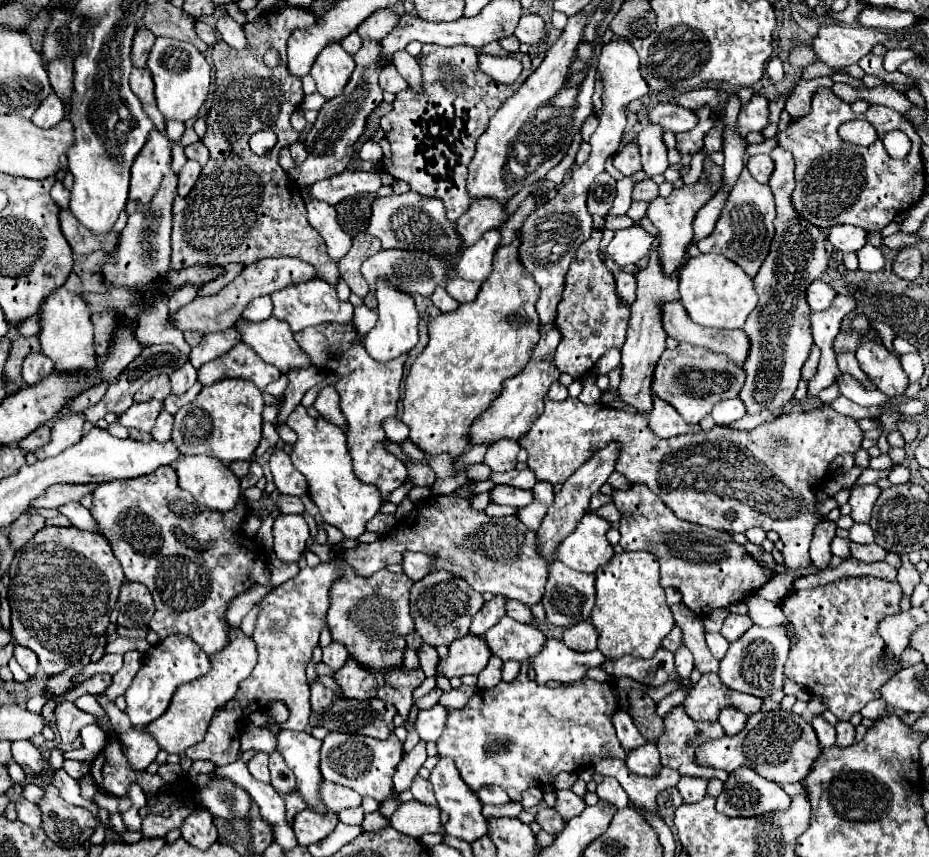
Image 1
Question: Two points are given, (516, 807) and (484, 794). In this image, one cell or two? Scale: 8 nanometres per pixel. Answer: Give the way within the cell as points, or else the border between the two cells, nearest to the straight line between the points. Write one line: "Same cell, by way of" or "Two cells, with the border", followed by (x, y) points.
Two cells, with the border (482, 805), (500, 806), (508, 804), (510, 801)

